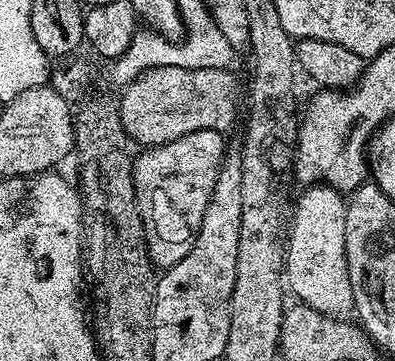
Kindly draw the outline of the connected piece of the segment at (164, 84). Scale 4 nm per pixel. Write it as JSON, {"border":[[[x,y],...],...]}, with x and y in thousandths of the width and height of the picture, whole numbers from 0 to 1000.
{"border":[[[418,180],[342,211],[296,274],[301,332],[316,371],[365,410],[395,407],[468,368],[539,357],[567,368],[610,319],[610,241],[585,191],[458,191]]]}

